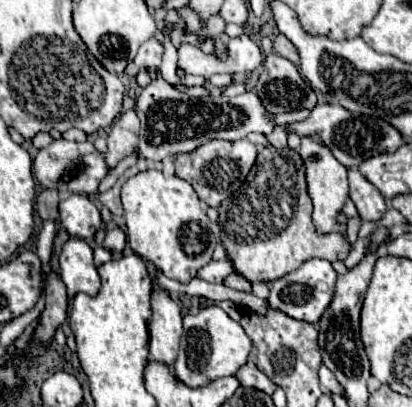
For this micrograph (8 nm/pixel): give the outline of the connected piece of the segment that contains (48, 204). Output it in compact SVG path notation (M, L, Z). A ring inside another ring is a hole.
M44 189L40 195L38 195L38 213L40 217L46 221L46 219L54 219L58 223L58 191L54 189Z

